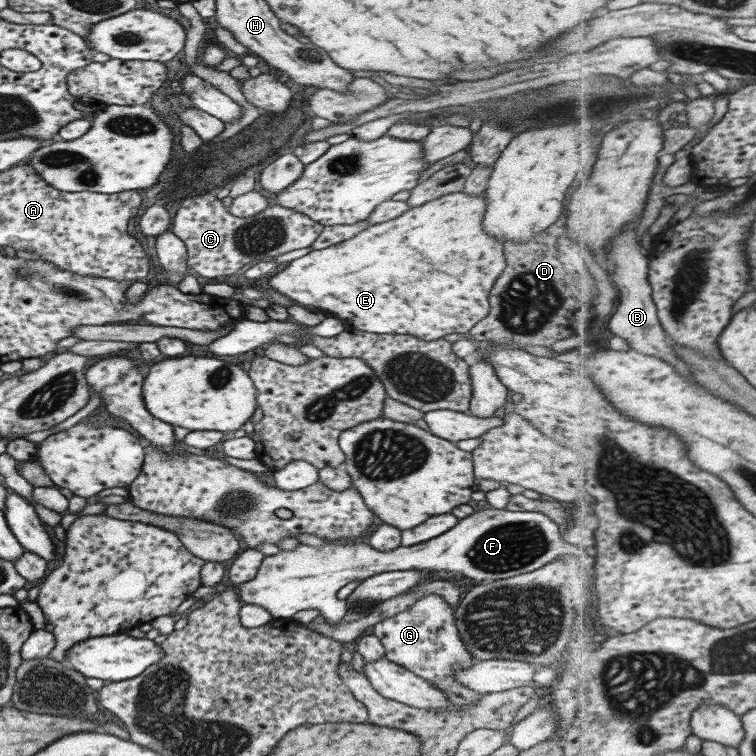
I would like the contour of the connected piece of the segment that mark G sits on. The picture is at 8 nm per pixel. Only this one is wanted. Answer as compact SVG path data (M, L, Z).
M426 594L408 610L374 624L370 632L376 635L385 648L385 657L404 669L432 682L449 697L451 706L470 706L481 700L480 694L456 683L455 673L474 665L476 659L466 650L460 638L454 616L455 606L448 606L438 594Z

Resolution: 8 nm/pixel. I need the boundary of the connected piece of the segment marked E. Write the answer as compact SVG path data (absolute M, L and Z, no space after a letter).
M462 192L453 193L450 195L430 200L421 206L409 208L401 216L393 220L381 223L380 225L372 225L356 234L349 240L344 240L342 243L330 245L328 248L312 250L302 258L292 260L286 268L280 269L269 280L269 285L288 296L290 300L298 302L302 306L314 306L320 311L324 311L326 315L335 315L339 318L348 329L363 331L373 335L411 335L419 340L431 342L434 340L444 339L444 336L449 334L468 334L474 328L477 322L486 318L490 312L489 294L496 282L496 279L504 271L505 262L502 256L503 245L494 238L488 237L482 229L482 218L486 211L485 192L478 197L470 197Z

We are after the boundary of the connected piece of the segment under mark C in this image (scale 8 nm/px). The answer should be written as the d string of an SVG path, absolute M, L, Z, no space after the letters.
M210 193L186 198L180 204L180 208L174 216L171 230L187 248L187 266L190 273L206 278L215 278L216 280L220 280L224 275L234 276L244 266L248 266L250 269L252 264L256 265L262 261L268 261L269 258L274 259L278 255L290 252L290 250L311 246L325 228L308 216L290 211L279 205L270 206L256 217L249 218L237 218L228 211L223 203Z

